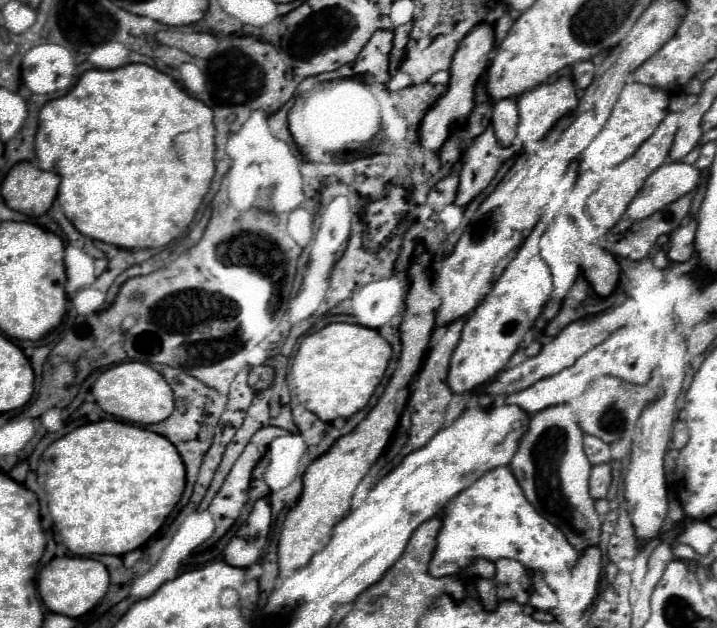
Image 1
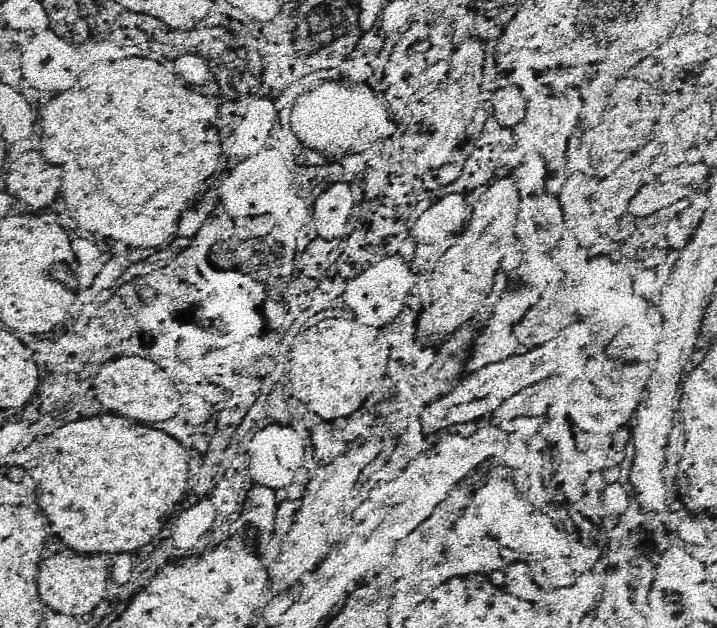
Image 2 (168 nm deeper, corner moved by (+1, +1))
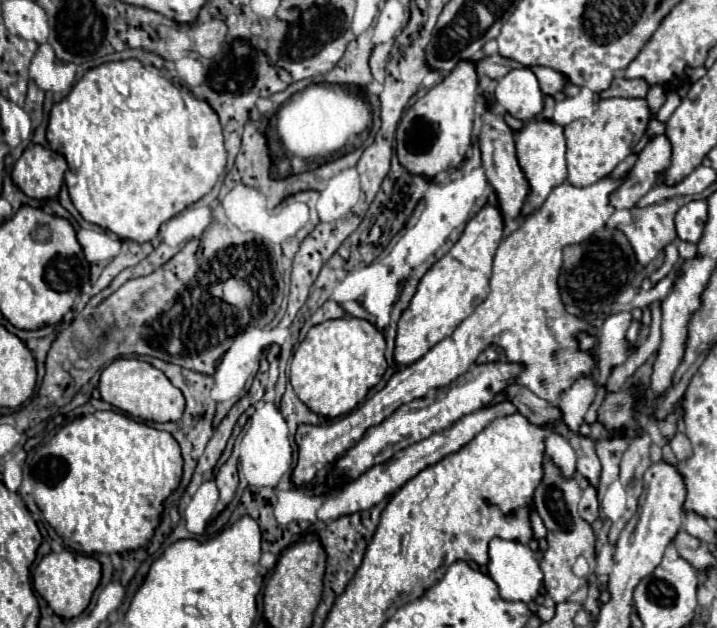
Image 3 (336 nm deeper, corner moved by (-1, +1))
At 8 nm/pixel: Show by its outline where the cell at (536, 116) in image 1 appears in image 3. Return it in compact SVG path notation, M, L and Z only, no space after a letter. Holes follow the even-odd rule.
M527 122L525 128L521 128L515 134L515 152L517 152L517 160L519 166L525 174L527 186L529 186L529 194L525 198L525 206L519 214L519 222L523 222L529 214L533 214L535 210L541 208L541 204L545 202L545 198L551 194L553 188L557 188L561 182L567 180L567 164L565 164L565 134L563 128L555 122Z

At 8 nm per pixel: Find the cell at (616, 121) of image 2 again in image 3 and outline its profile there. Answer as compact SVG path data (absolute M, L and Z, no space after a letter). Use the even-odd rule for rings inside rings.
M609 98L599 100L597 110L591 118L581 118L567 124L565 140L567 140L567 182L571 186L583 188L595 184L605 178L621 160L625 160L633 148L639 144L649 124L649 106L645 100L635 98Z

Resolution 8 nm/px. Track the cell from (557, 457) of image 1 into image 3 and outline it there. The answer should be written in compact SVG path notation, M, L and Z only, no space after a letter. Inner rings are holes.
M545 458L543 466L545 476L539 488L535 490L535 510L547 528L547 550L541 560L541 570L545 574L545 590L549 598L555 604L559 604L565 602L577 588L581 588L587 582L587 576L579 578L573 574L573 564L577 562L577 558L587 560L589 574L595 570L595 534L591 530L591 524L587 524L577 514L577 502L581 498L581 488L577 480L565 480L549 458Z

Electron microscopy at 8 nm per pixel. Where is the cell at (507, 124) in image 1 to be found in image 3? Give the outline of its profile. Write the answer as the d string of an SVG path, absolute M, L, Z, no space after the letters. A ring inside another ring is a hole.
M515 68L499 78L495 98L497 104L501 104L513 118L519 120L531 120L541 114L545 100L537 76L529 68Z

